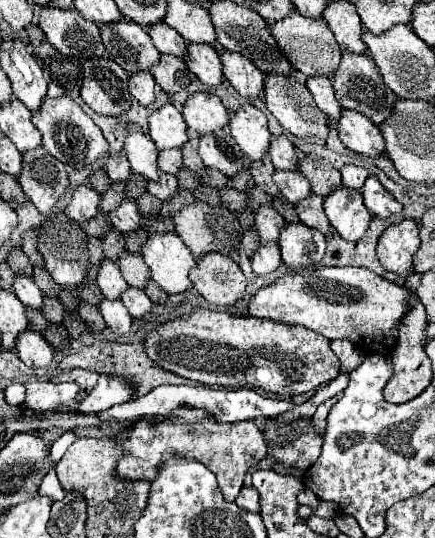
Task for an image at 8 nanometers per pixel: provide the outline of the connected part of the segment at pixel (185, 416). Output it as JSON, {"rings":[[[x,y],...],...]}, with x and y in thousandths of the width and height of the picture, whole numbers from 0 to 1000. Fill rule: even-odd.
{"rings":[[[405,757],[391,775],[372,783],[354,783],[363,775],[326,775],[322,783],[303,786],[267,823],[280,831],[280,849],[262,872],[262,883],[285,894],[354,894],[363,887],[368,857],[382,838],[418,842],[423,849],[451,853],[469,861],[501,890],[501,905],[510,909],[524,931],[538,931],[556,909],[556,894],[566,872],[584,864],[589,853],[611,849],[611,820],[602,801],[589,794],[584,783],[547,783],[547,786],[510,786],[497,783],[487,771],[469,768],[455,757]]]}

